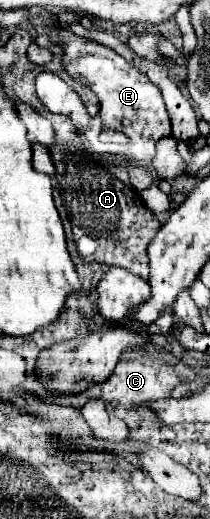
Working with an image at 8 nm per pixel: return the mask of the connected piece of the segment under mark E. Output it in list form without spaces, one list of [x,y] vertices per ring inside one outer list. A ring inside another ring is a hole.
[[[68,29],[60,33],[58,41],[62,43],[62,49],[64,49],[62,63],[64,63],[66,73],[80,85],[86,85],[90,91],[94,91],[96,97],[100,99],[100,111],[98,115],[92,117],[96,135],[100,135],[106,129],[126,133],[136,143],[136,161],[140,163],[152,161],[156,153],[156,143],[172,135],[170,117],[168,117],[162,91],[158,89],[158,85],[154,85],[146,73],[132,67],[116,51],[104,45],[98,45],[94,41],[76,37]]]

